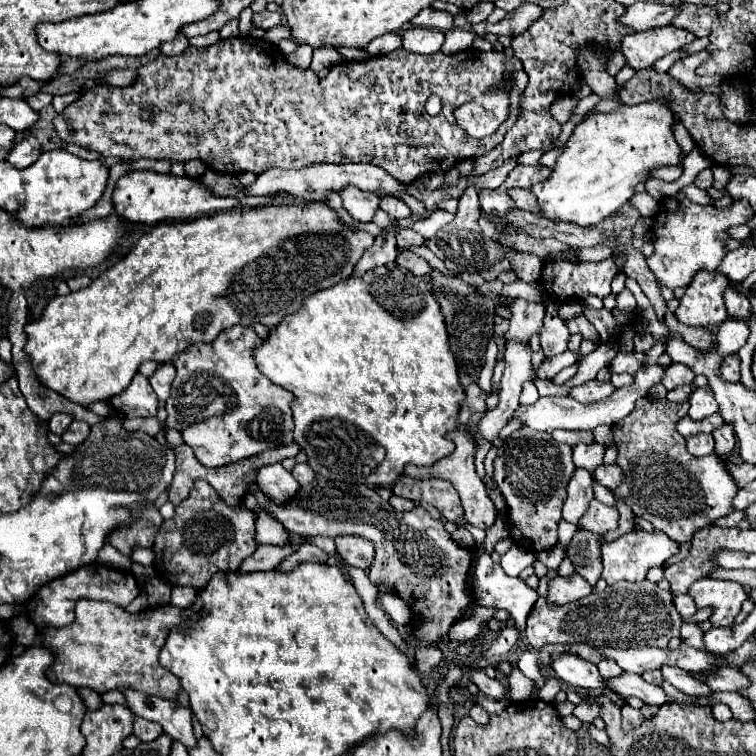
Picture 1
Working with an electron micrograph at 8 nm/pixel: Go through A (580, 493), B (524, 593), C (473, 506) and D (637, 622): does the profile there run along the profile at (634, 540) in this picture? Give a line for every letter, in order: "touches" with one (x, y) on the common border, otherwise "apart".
A: apart
B: apart
C: apart
D: touches (626, 580)

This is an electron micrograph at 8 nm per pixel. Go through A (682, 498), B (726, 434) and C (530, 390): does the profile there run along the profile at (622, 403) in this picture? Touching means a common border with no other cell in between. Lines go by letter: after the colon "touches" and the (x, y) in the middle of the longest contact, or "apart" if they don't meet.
A: touches (630, 411)
B: apart
C: touches (531, 404)

